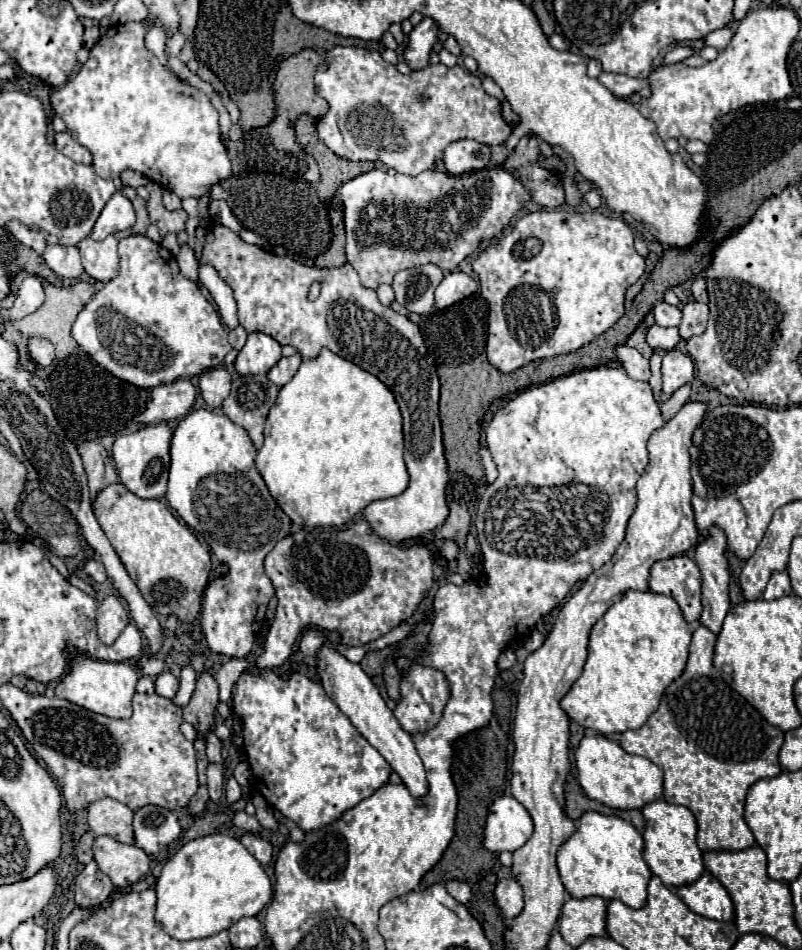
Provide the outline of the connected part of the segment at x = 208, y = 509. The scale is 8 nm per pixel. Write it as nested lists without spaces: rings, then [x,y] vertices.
[[[193,410],[189,412],[179,426],[175,428],[171,440],[171,468],[169,468],[169,484],[167,484],[167,502],[169,506],[187,522],[189,528],[199,532],[219,562],[229,566],[227,578],[215,578],[207,586],[207,594],[201,600],[201,628],[207,640],[207,646],[223,656],[245,656],[251,652],[259,630],[265,624],[265,610],[275,588],[267,574],[263,572],[263,558],[273,550],[273,546],[285,538],[291,530],[289,516],[277,506],[271,498],[261,474],[255,468],[255,448],[249,440],[245,428],[233,424],[223,412],[213,410]]]

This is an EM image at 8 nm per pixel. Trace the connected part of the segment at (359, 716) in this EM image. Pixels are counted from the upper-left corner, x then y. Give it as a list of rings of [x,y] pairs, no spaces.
[[[323,646],[317,654],[319,658],[319,676],[321,676],[321,684],[327,692],[327,696],[339,706],[339,710],[351,720],[351,724],[357,728],[357,732],[389,762],[389,766],[401,776],[403,784],[409,788],[411,796],[423,798],[429,792],[429,782],[425,776],[425,768],[421,758],[417,756],[415,750],[415,742],[411,738],[409,732],[405,732],[401,728],[401,724],[397,722],[397,718],[393,716],[393,712],[387,708],[385,700],[381,698],[379,690],[375,688],[375,684],[371,682],[371,678],[361,670],[359,664],[353,664],[349,660],[345,660],[339,652],[335,652],[329,646]]]

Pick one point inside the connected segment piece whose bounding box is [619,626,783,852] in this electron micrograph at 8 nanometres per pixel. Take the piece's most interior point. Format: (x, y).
(712, 744)

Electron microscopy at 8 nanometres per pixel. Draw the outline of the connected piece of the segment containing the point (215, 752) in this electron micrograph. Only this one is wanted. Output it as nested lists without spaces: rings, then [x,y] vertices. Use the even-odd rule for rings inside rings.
[[[215,734],[207,736],[207,758],[211,764],[221,764],[227,770],[225,760],[221,758],[221,740]]]

